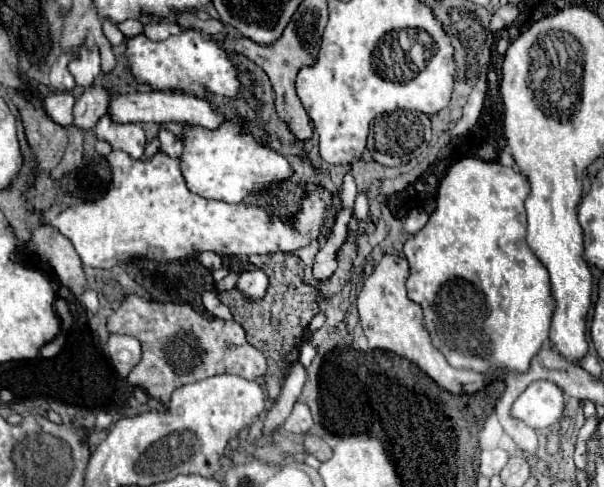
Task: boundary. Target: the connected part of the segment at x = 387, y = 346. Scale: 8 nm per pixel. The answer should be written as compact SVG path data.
M383 255L375 271L365 279L363 289L359 291L357 305L359 305L359 318L361 327L365 331L365 337L369 339L371 349L391 351L399 357L409 359L415 363L425 375L429 375L441 389L449 393L473 393L479 391L481 385L487 385L495 379L495 375L483 375L475 371L463 371L453 369L445 357L431 345L427 331L421 327L423 311L417 303L409 301L405 291L405 281L409 277L409 265L399 255Z

